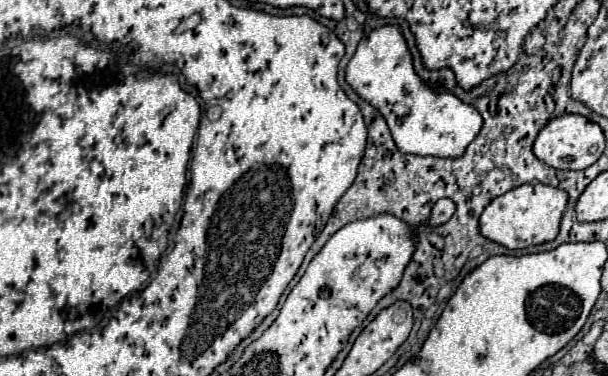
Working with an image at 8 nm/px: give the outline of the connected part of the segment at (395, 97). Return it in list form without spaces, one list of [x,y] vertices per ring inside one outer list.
[[[383,26],[367,34],[357,46],[345,78],[363,100],[371,102],[383,114],[403,154],[457,158],[465,154],[467,146],[481,132],[483,118],[475,106],[461,102],[445,90],[431,90],[431,86],[419,82],[405,38],[397,26]]]

